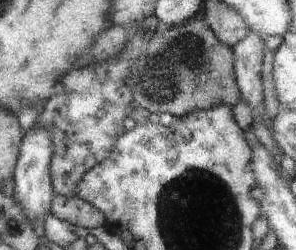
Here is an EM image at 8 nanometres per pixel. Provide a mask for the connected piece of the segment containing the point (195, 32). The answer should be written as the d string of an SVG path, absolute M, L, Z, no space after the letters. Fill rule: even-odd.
M198 16L171 26L165 33L151 34L148 44L142 44L140 54L131 62L130 74L126 81L137 107L146 108L150 113L159 115L162 112L170 112L174 117L181 117L197 110L216 108L216 105L226 104L232 108L241 98L234 61L233 48L220 42L202 17Z

